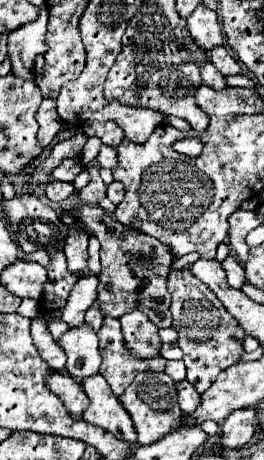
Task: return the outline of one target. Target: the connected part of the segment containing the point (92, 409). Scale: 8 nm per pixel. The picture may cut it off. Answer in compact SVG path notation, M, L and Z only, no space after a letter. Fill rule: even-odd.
M93 375L85 377L81 385L91 401L83 413L83 419L103 427L105 431L113 433L117 439L135 443L135 427L131 423L131 417L127 415L127 411L123 411L123 405L113 395L107 381L101 375Z

